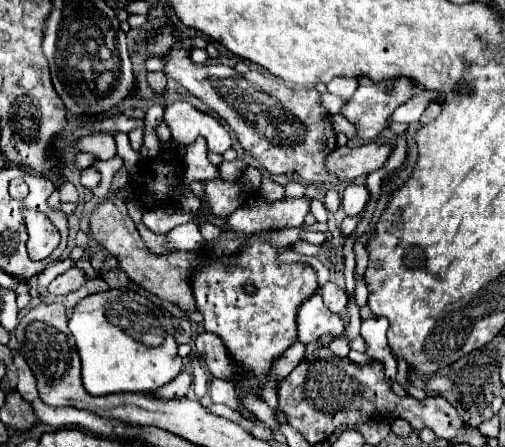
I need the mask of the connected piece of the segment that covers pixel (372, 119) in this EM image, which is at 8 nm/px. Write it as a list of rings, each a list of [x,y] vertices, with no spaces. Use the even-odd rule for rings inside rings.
[[[360,79],[360,85],[356,89],[356,93],[352,95],[350,101],[344,103],[342,107],[342,115],[356,127],[356,137],[358,139],[368,139],[372,141],[382,129],[386,129],[390,123],[390,115],[392,111],[400,105],[406,103],[406,99],[412,97],[412,89],[414,85],[408,83],[408,79],[394,79],[382,85],[374,85],[370,79]]]

